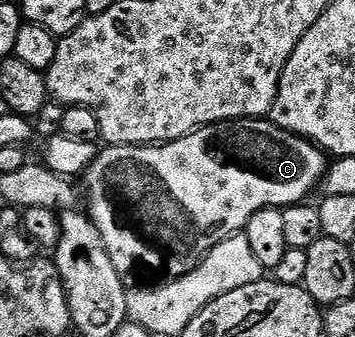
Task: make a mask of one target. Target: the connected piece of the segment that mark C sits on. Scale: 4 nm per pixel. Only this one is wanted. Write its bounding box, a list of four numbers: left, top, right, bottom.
[83,118,331,288]

